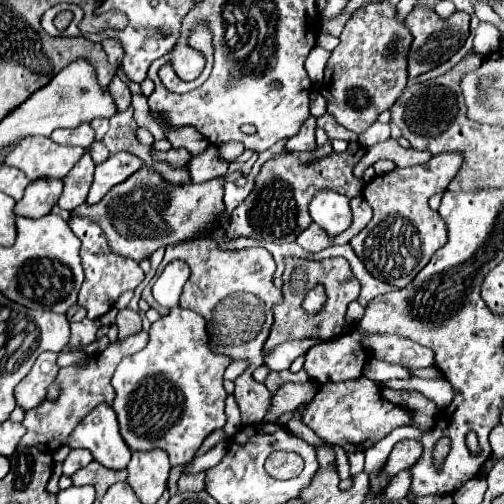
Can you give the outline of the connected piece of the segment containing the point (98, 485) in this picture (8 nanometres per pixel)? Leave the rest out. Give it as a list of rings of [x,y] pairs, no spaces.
[[[90,462],[86,468],[78,470],[71,476],[73,485],[75,486],[94,486],[96,488],[96,494],[98,498],[106,494],[106,490],[120,482],[120,480],[126,480],[126,470],[110,470],[110,468],[104,468],[102,464],[98,462]]]

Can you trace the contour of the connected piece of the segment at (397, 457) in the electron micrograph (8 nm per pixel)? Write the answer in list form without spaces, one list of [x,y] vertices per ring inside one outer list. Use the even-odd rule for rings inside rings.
[[[406,439],[399,441],[394,448],[392,448],[392,452],[390,452],[390,456],[388,456],[388,462],[386,462],[386,466],[384,466],[384,472],[386,472],[386,476],[388,474],[398,474],[398,472],[402,472],[402,470],[406,470],[406,468],[410,468],[410,466],[414,466],[416,464],[416,460],[420,458],[420,454],[422,454],[422,444],[415,439]]]

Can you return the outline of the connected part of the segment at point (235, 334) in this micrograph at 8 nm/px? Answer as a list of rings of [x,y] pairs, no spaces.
[[[218,218],[220,222],[214,226],[214,230],[208,230],[206,234],[202,234],[202,238],[190,238],[190,242],[178,242],[178,246],[166,246],[166,256],[164,256],[161,264],[159,265],[155,277],[144,288],[142,292],[142,298],[160,312],[160,316],[166,316],[168,314],[168,308],[162,308],[154,302],[152,297],[152,286],[157,277],[163,272],[165,266],[170,263],[170,260],[184,260],[188,266],[190,266],[190,278],[184,286],[184,292],[180,296],[180,306],[182,308],[188,308],[188,310],[194,310],[198,314],[204,316],[206,320],[206,332],[210,336],[210,350],[212,352],[218,352],[222,356],[228,356],[232,362],[236,360],[246,360],[248,362],[248,368],[236,378],[236,390],[234,390],[234,396],[236,396],[236,402],[240,406],[240,412],[242,412],[242,422],[244,424],[250,424],[250,422],[260,422],[264,418],[264,414],[268,412],[268,406],[270,406],[270,398],[272,394],[268,392],[268,388],[256,380],[252,380],[252,372],[264,362],[264,354],[262,354],[262,346],[270,334],[270,328],[272,328],[272,322],[274,322],[274,306],[282,300],[282,292],[274,286],[274,272],[276,272],[276,262],[272,258],[272,254],[266,250],[266,248],[242,248],[242,250],[222,250],[218,248],[220,242],[222,242],[225,222],[224,218]]]

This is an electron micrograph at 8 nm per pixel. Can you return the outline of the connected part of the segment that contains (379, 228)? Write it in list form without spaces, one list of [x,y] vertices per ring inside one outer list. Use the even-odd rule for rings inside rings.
[[[446,152],[430,158],[426,164],[394,168],[392,172],[386,172],[382,176],[374,176],[364,186],[364,198],[372,206],[374,216],[368,222],[366,230],[350,240],[350,246],[374,278],[396,288],[404,288],[430,262],[432,254],[446,244],[446,226],[440,214],[428,206],[428,200],[432,194],[446,192],[446,186],[450,184],[454,174],[458,174],[462,162],[462,154]]]

